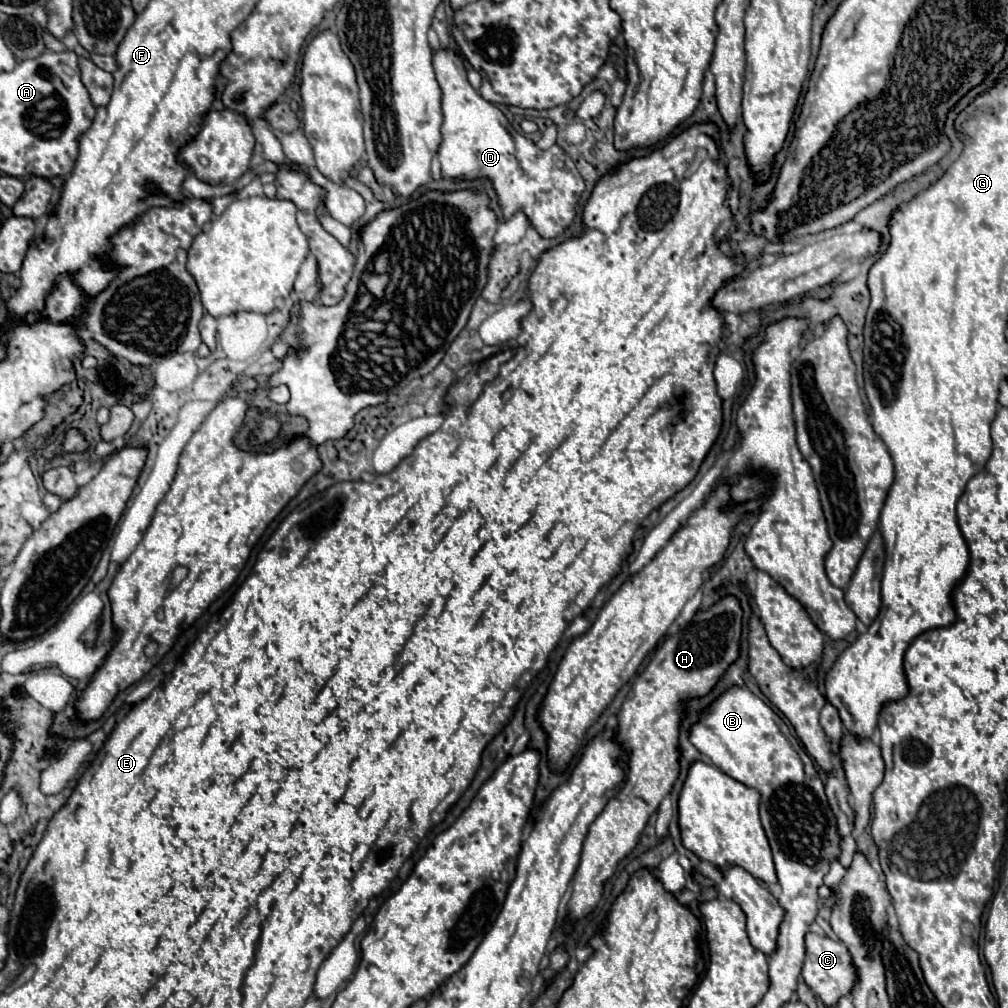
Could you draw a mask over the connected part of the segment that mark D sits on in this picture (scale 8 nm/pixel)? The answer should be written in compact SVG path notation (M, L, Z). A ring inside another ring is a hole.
M444 48L436 50L432 56L432 64L436 70L436 80L442 88L442 144L438 150L438 160L442 164L442 178L448 180L490 180L492 188L498 196L504 220L510 220L514 214L522 212L526 220L538 230L542 238L558 238L566 228L572 226L576 218L576 204L584 192L584 180L576 170L570 156L558 146L552 144L548 150L540 150L530 138L522 136L512 128L508 118L490 102L486 102L478 90L474 90L466 78L466 68L462 56L454 50Z

